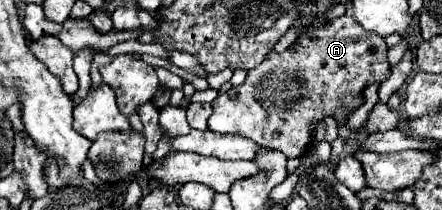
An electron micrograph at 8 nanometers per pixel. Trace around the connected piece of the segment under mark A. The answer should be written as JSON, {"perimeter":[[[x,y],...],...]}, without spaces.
{"perimeter":[[[341,16],[299,36],[293,50],[281,54],[269,52],[259,66],[249,70],[241,86],[219,94],[211,102],[213,114],[209,118],[209,130],[245,136],[263,148],[283,152],[287,160],[303,156],[313,144],[311,126],[327,116],[335,118],[337,110],[345,110],[345,122],[337,126],[337,134],[345,142],[353,140],[359,132],[375,134],[395,130],[401,120],[399,92],[393,92],[387,102],[377,102],[375,112],[369,114],[359,130],[347,126],[349,114],[365,102],[365,88],[385,82],[389,74],[385,40],[379,34],[363,30],[351,16]]]}

